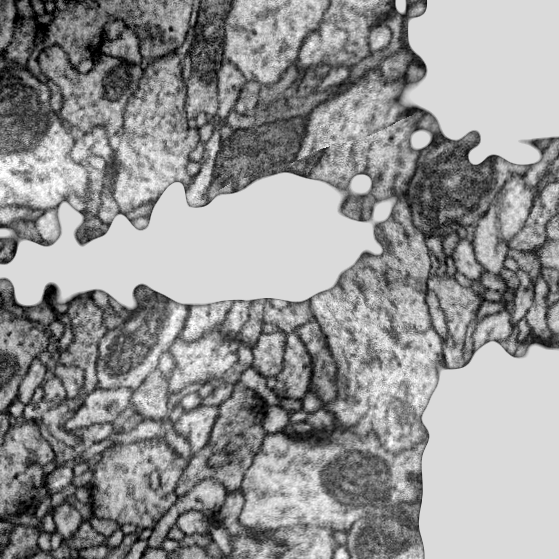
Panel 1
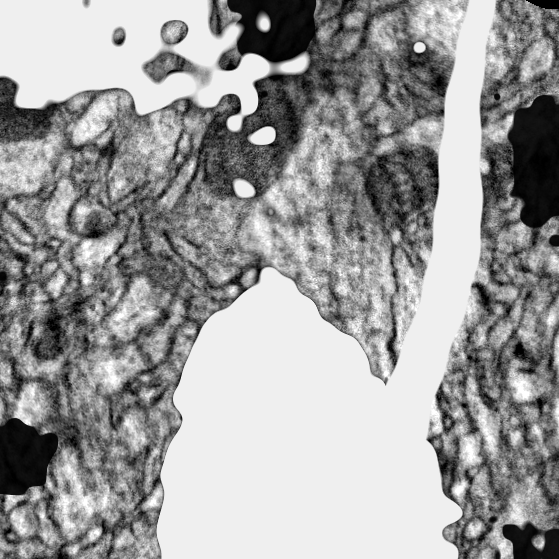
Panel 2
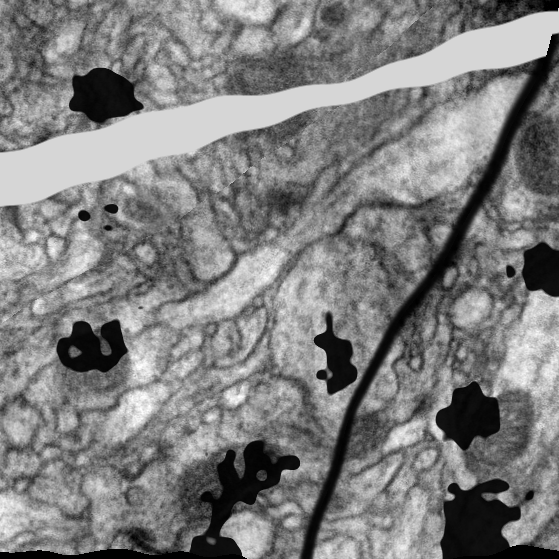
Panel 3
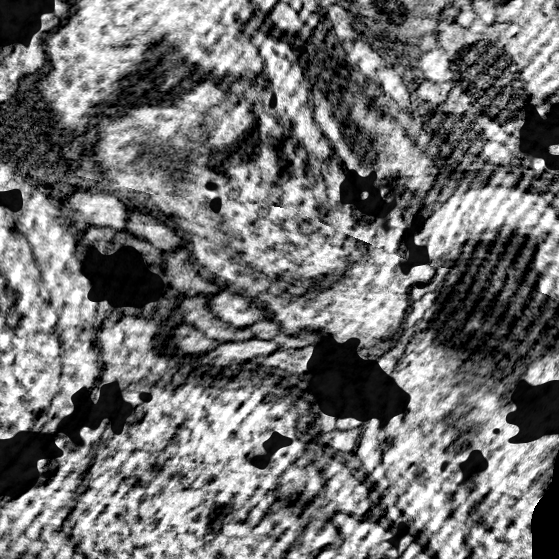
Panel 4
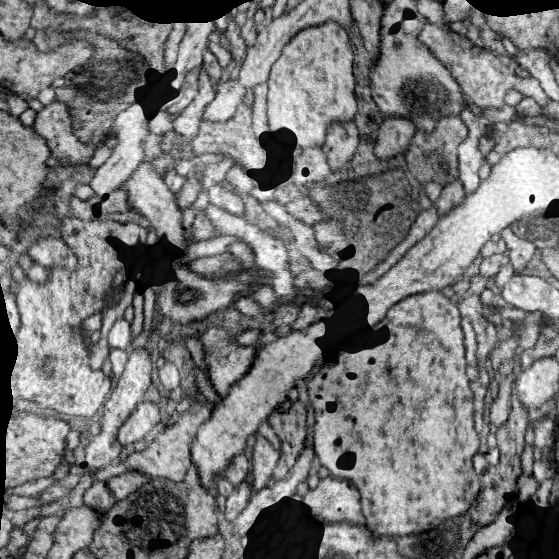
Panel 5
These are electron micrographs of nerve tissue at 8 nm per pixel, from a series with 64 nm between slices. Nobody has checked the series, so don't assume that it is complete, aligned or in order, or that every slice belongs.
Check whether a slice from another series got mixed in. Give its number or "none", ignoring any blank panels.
4

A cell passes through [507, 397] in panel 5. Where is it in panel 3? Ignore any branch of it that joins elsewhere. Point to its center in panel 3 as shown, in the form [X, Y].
[428, 331]

